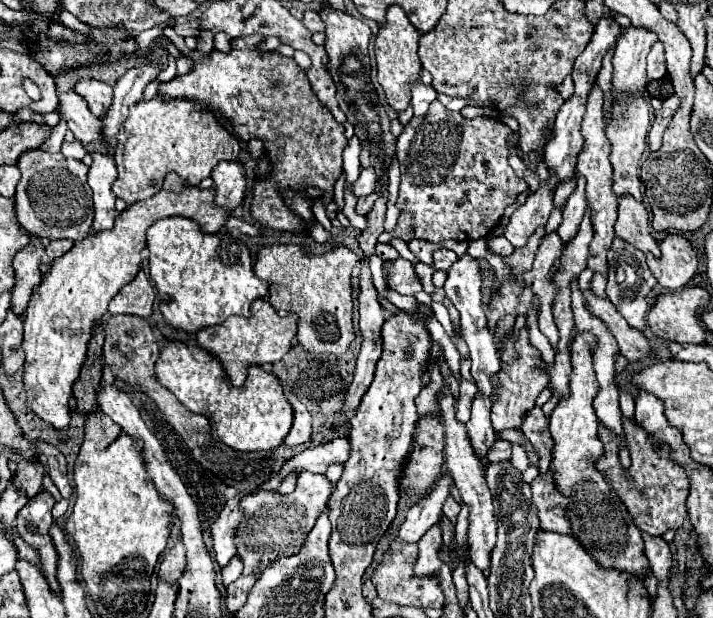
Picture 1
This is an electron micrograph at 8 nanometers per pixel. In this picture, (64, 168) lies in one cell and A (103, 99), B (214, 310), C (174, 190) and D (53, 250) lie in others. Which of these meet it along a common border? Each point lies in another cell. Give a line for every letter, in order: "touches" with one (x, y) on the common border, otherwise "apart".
A: apart
B: apart
C: touches (83, 238)
D: touches (64, 238)

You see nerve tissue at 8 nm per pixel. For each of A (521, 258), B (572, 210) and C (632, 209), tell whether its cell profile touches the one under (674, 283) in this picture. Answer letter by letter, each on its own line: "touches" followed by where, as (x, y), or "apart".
A: apart
B: apart
C: touches (653, 254)

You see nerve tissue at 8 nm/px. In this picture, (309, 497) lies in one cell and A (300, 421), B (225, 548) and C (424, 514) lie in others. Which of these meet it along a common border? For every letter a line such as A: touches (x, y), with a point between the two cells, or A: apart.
A: apart
B: touches (238, 524)
C: apart

